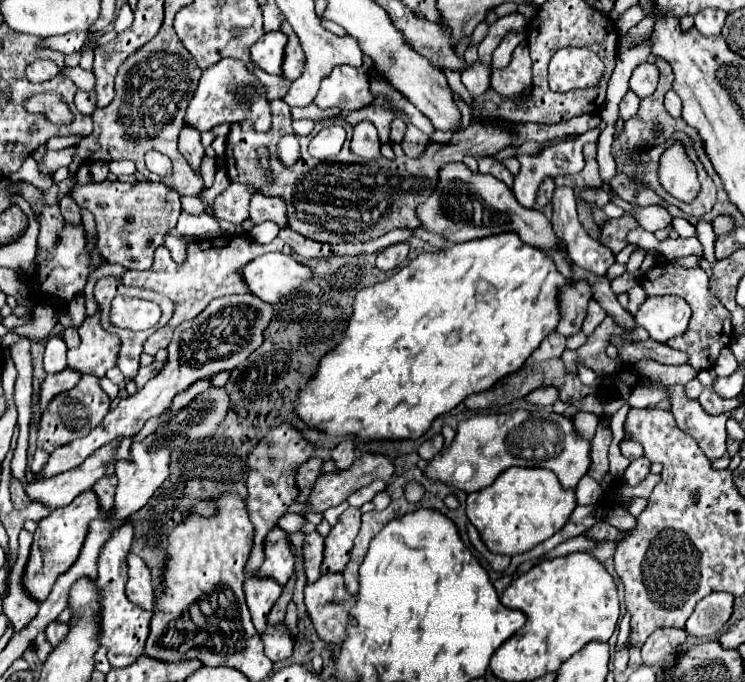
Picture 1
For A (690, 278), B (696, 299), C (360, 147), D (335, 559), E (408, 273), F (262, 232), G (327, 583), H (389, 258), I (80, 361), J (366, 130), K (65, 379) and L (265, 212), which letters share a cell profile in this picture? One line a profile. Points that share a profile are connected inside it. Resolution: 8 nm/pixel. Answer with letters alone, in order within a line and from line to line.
A B
C J
D
E
F
G
H
I
K
L

